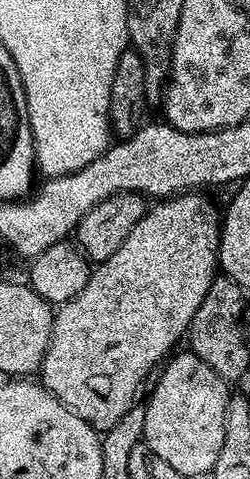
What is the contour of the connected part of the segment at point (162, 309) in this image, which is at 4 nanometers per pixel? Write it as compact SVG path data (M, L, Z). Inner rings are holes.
M183 192L165 200L155 201L136 224L136 228L132 228L132 232L128 232L128 240L124 240L124 244L120 244L120 248L116 248L116 252L112 252L112 256L108 256L108 260L97 263L91 269L88 284L84 284L84 288L80 288L78 295L72 301L61 303L57 307L52 324L52 336L48 340L48 352L44 352L42 361L41 385L45 386L52 396L56 396L56 400L63 402L72 412L76 412L76 416L80 416L80 420L84 420L99 432L112 428L112 424L116 424L116 420L120 420L120 416L124 416L124 412L128 412L128 408L135 405L134 393L137 392L138 385L149 376L150 369L154 365L157 367L175 349L173 346L181 338L183 341L187 337L192 324L192 316L196 316L196 308L200 308L200 300L204 300L208 288L214 283L216 271L219 269L220 210L217 210L202 194L205 193Z

